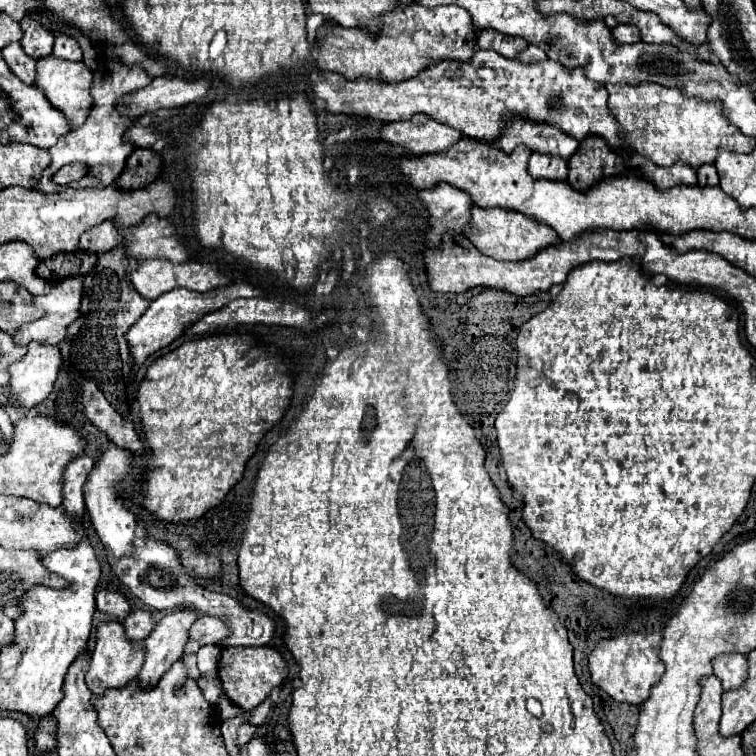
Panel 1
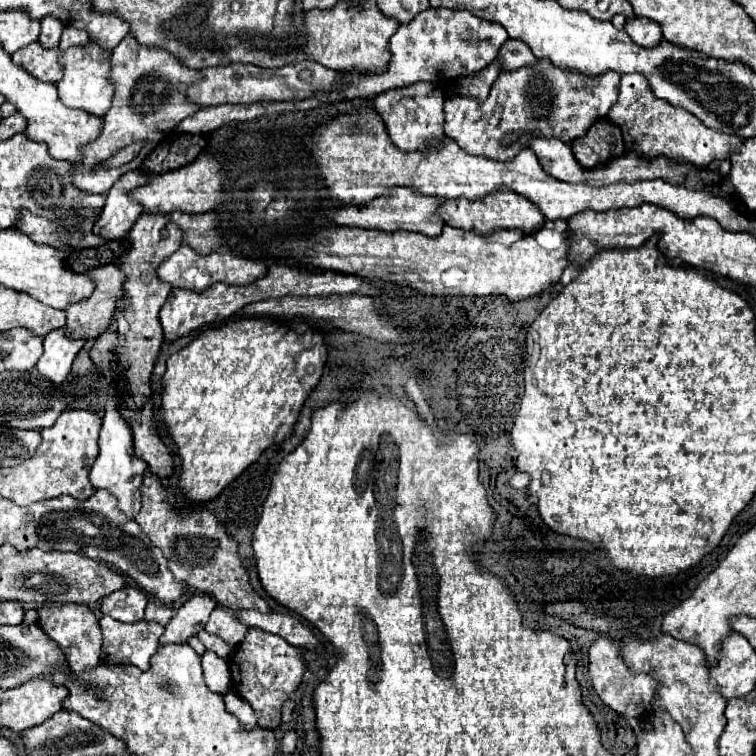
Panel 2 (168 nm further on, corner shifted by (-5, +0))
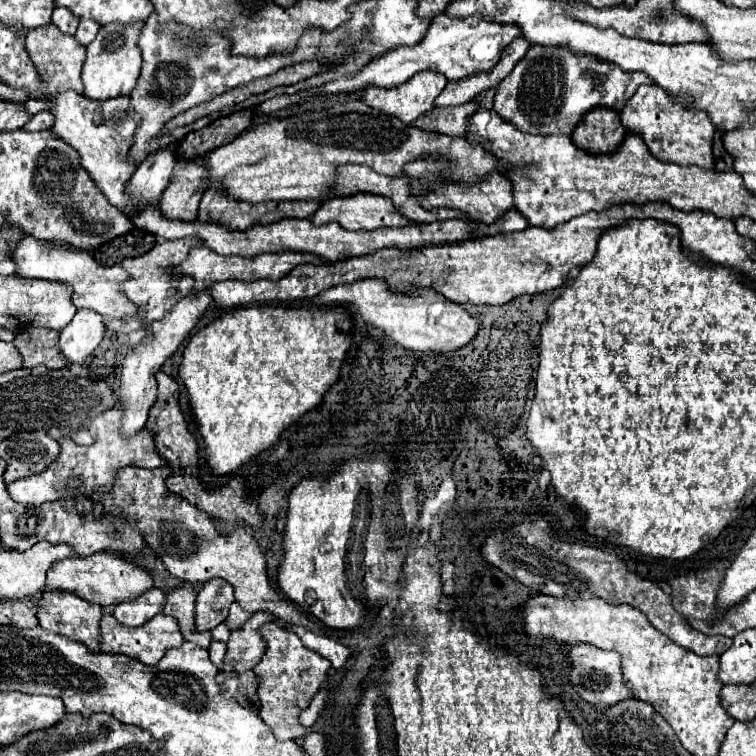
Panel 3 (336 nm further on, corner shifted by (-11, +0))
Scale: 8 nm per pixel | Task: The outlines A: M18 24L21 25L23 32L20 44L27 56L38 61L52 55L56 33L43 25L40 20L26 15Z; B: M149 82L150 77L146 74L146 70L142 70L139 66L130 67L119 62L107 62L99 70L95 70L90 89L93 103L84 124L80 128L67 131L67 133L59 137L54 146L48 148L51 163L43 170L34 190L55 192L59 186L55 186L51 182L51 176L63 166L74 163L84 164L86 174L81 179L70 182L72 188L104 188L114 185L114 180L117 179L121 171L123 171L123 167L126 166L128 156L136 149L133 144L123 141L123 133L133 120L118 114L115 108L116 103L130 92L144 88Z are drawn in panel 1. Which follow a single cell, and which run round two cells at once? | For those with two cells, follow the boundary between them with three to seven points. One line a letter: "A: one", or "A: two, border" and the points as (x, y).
A: one
B: one

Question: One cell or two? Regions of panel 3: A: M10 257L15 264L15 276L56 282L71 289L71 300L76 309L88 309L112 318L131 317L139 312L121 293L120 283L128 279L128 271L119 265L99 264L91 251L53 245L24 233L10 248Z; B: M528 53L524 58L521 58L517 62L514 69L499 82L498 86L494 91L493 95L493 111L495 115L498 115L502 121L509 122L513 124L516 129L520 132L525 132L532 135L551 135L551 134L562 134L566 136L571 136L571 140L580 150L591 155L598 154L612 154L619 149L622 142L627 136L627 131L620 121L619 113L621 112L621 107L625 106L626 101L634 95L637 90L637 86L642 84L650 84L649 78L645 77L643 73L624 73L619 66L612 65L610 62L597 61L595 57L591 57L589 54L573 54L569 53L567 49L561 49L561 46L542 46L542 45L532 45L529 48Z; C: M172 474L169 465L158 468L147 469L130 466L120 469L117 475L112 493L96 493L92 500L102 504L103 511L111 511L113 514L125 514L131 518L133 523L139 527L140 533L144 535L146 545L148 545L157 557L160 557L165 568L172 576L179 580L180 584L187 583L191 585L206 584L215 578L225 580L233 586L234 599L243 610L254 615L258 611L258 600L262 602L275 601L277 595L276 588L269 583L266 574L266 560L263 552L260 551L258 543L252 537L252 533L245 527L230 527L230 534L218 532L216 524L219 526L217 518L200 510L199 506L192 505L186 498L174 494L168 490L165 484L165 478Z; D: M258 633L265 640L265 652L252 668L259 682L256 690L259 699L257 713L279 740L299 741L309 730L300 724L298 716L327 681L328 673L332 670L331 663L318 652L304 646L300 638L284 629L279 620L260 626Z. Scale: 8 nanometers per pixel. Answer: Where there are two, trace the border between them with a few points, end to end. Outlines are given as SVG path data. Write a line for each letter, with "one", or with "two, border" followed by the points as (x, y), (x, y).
A: one
B: two, border (618, 113), (612, 106), (596, 106), (581, 118), (571, 132), (571, 135)
C: one
D: one

